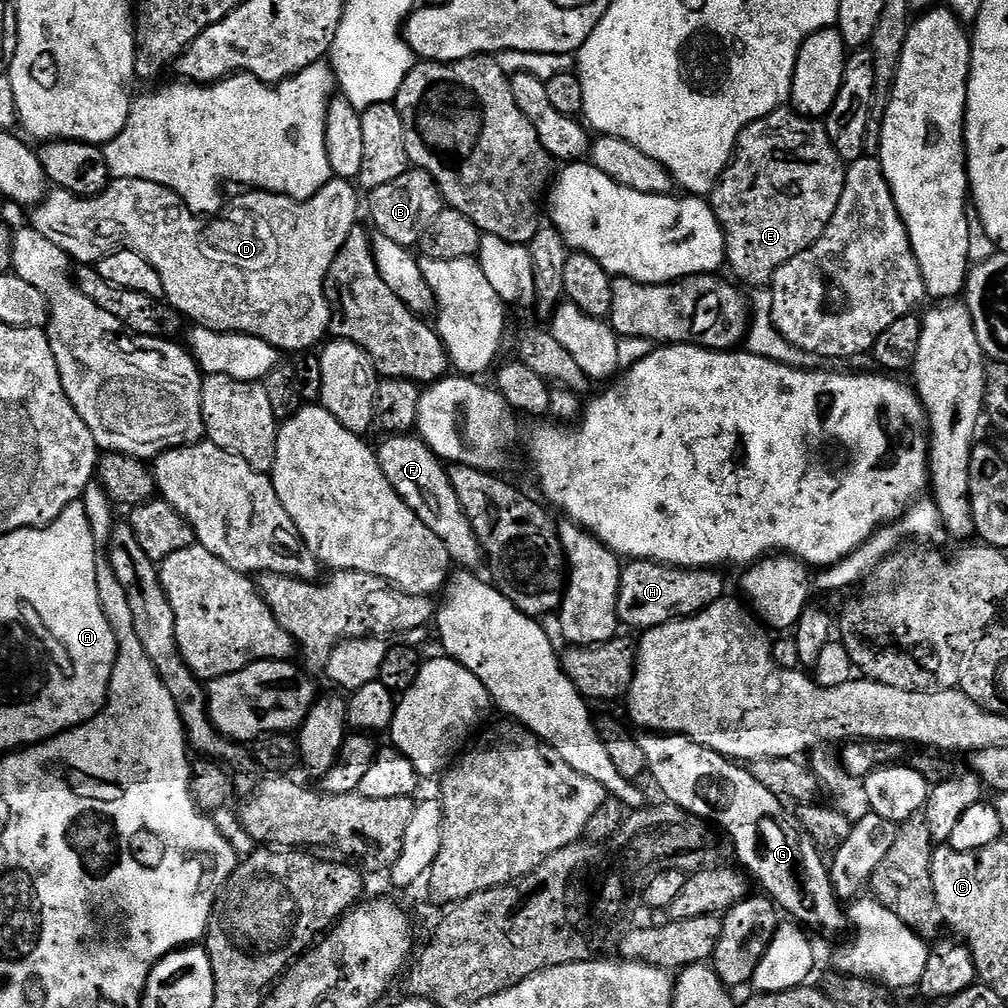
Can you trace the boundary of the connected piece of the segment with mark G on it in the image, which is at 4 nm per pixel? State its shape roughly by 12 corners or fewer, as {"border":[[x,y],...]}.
{"border":[[689,736],[639,737],[661,797],[736,843],[797,925],[850,921],[781,797]]}

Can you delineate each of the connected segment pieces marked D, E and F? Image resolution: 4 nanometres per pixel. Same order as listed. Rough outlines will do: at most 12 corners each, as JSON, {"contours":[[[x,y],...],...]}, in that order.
{"contours":[[[333,178],[204,225],[166,186],[53,187],[30,224],[84,266],[142,254],[185,321],[304,354],[362,208]],[[791,107],[710,193],[727,267],[771,285],[822,238],[845,161]],[[416,434],[375,449],[386,482],[442,538],[453,565],[480,543],[448,468]]]}

